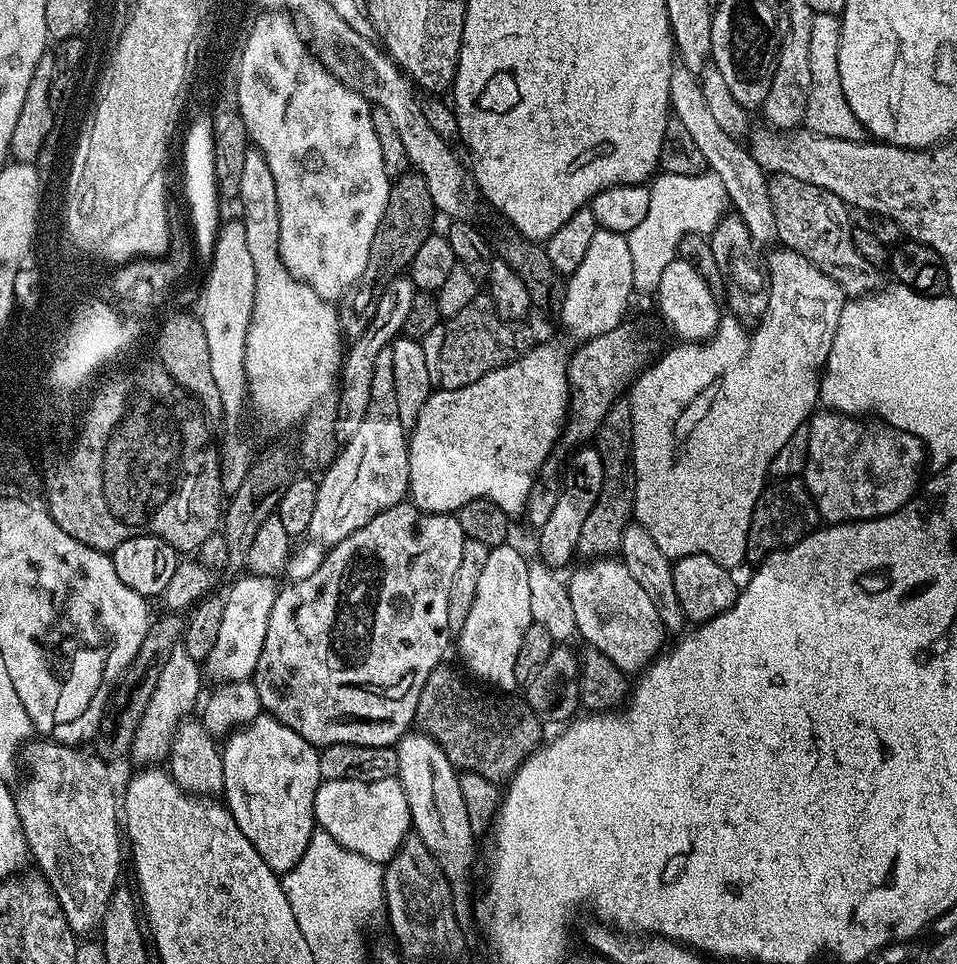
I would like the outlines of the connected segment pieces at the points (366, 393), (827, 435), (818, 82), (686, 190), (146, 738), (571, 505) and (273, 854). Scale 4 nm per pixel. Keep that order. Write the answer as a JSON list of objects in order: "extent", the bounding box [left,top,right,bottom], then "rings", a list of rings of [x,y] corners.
[{"extent":[334,274,418,442],"rings":[[[401,274],[391,280],[382,292],[382,297],[375,304],[374,316],[366,330],[359,338],[351,341],[345,353],[344,364],[341,368],[341,383],[338,394],[338,414],[334,428],[342,442],[347,442],[354,436],[362,424],[362,418],[369,408],[370,389],[373,385],[374,365],[384,348],[391,345],[397,336],[403,333],[406,317],[410,314],[411,303],[414,302],[418,289],[406,274]]]},{"extent":[802,410,926,524],"rings":[[[820,410],[811,417],[810,423],[807,425],[808,437],[810,438],[810,450],[808,451],[808,461],[804,467],[802,479],[804,485],[808,487],[812,501],[815,502],[816,508],[820,512],[821,521],[827,522],[828,524],[843,524],[854,520],[877,520],[880,516],[889,516],[898,511],[906,501],[912,499],[921,487],[922,475],[920,476],[920,471],[923,470],[924,464],[926,468],[926,449],[919,436],[915,436],[912,432],[903,432],[897,428],[887,426],[875,428],[874,425],[868,423],[872,422],[865,422],[863,419],[855,416],[845,416],[843,412]]]},{"extent":[806,13,861,140],"rings":[[[830,13],[813,15],[810,26],[810,78],[812,89],[808,99],[806,124],[820,136],[833,136],[843,140],[861,139],[860,123],[854,118],[846,98],[842,94],[842,82],[838,78],[838,46],[840,45],[840,16]]]},{"extent":[626,170,729,293],"rings":[[[710,170],[698,176],[670,176],[660,174],[651,181],[648,188],[650,210],[642,223],[634,226],[626,235],[630,246],[630,258],[633,259],[634,290],[637,293],[655,293],[662,271],[673,260],[677,259],[677,245],[683,236],[690,232],[711,234],[716,223],[725,215],[729,207],[726,186]]]},{"extent":[130,647,202,766],"rings":[[[185,647],[174,649],[170,658],[166,658],[166,666],[162,666],[158,686],[154,686],[154,694],[150,694],[146,702],[132,739],[130,756],[137,760],[137,765],[152,766],[157,762],[167,761],[176,727],[191,713],[188,711],[195,706],[196,699],[200,696],[200,676],[202,680],[201,665],[190,656]]]},{"extent":[538,446,602,570],"rings":[[[581,446],[569,456],[566,471],[562,477],[564,489],[554,505],[554,511],[546,521],[546,526],[538,530],[540,536],[539,559],[548,567],[557,570],[563,569],[563,564],[571,565],[572,556],[577,555],[578,534],[582,534],[582,526],[586,523],[586,514],[594,510],[594,502],[602,490],[602,458],[595,446]]]},{"extent":[223,714,322,874],"rings":[[[261,714],[243,727],[237,728],[223,741],[223,803],[230,810],[234,822],[238,822],[238,830],[242,830],[242,834],[250,838],[254,850],[262,854],[262,862],[266,862],[266,866],[270,866],[270,870],[277,874],[289,872],[294,866],[298,866],[298,858],[306,854],[306,846],[317,827],[314,798],[322,783],[318,770],[319,761],[317,745],[306,742],[302,734],[294,734],[290,726],[267,714]]]}]

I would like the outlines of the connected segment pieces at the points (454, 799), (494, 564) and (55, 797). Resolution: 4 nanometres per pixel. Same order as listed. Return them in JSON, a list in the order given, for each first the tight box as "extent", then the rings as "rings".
[{"extent":[395,730,478,922],"rings":[[[409,730],[395,745],[398,766],[396,776],[406,794],[408,812],[412,815],[412,828],[415,835],[426,842],[430,854],[438,862],[442,874],[452,888],[452,906],[456,909],[456,919],[467,922],[473,919],[474,904],[468,901],[468,879],[476,864],[476,842],[478,836],[472,832],[466,805],[462,800],[458,770],[446,758],[442,746],[434,742],[426,733]]]},{"extent":[458,542,532,694],"rings":[[[509,542],[489,548],[486,567],[478,578],[478,594],[474,594],[474,606],[470,606],[470,614],[466,614],[466,622],[458,630],[460,656],[465,664],[463,667],[477,681],[485,680],[480,682],[504,694],[511,693],[515,689],[512,687],[517,687],[514,662],[522,647],[522,638],[532,625],[528,569],[530,560],[514,544]]]},{"extent":[15,738,122,934],"rings":[[[36,738],[31,744],[27,752],[28,768],[32,773],[21,786],[20,792],[18,788],[15,793],[16,813],[31,859],[34,864],[36,860],[40,867],[37,868],[39,875],[48,881],[58,898],[72,931],[77,934],[95,933],[104,922],[112,891],[118,887],[116,878],[120,874],[120,844],[122,848],[122,828],[118,823],[118,788],[116,792],[112,776],[104,765],[107,763],[99,755],[91,751],[80,752],[84,750],[71,744],[58,744],[51,738]]]}]

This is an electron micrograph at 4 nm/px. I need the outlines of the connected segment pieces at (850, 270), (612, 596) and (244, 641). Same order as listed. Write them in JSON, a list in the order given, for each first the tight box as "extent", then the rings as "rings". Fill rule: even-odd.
[{"extent":[768,175,881,298],"rings":[[[785,175],[769,179],[768,193],[774,206],[776,237],[785,249],[802,254],[818,266],[831,280],[838,282],[847,297],[861,298],[879,289],[881,271],[857,252],[852,237],[854,224],[848,221],[850,208],[838,194]]]},{"extent":[566,558,666,674],"rings":[[[592,558],[581,568],[575,568],[571,569],[572,577],[567,577],[566,583],[579,639],[602,650],[625,674],[643,672],[665,647],[666,629],[654,602],[619,559]]]},{"extent":[202,575,278,682],"rings":[[[241,575],[231,581],[232,589],[223,597],[221,629],[202,668],[213,682],[247,681],[258,666],[262,642],[266,642],[266,626],[270,626],[270,610],[276,601],[278,584],[271,576]]]}]

